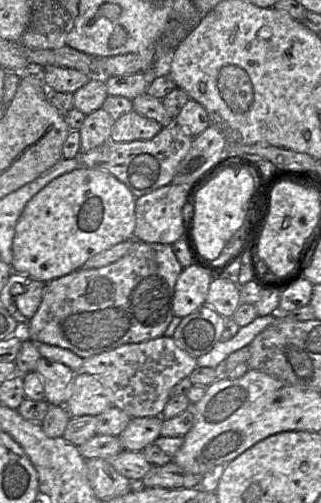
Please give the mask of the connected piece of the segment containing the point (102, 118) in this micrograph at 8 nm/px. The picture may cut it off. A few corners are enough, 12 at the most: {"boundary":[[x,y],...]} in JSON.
{"boundary":[[103,108],[86,115],[80,153],[111,137],[115,120]]}

